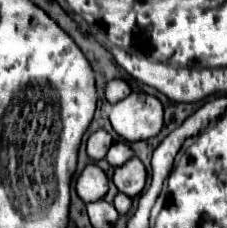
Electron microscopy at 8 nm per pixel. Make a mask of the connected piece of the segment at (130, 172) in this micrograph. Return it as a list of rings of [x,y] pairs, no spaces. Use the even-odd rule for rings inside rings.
[[[130,158],[124,166],[114,168],[112,180],[120,192],[126,192],[126,196],[134,198],[142,192],[146,184],[146,168],[140,158]]]

